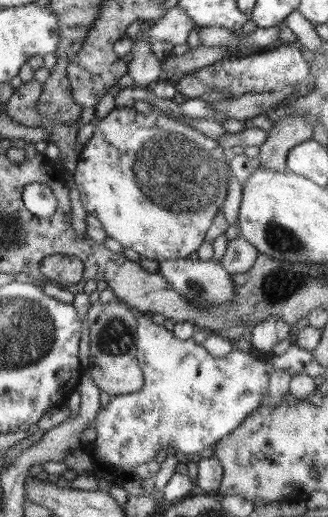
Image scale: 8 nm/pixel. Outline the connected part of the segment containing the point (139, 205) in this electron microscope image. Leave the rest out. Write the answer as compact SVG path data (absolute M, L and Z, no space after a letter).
M115 106L108 116L97 122L94 135L80 152L80 162L74 168L75 183L82 206L86 209L87 214L96 217L102 223L107 236L120 242L124 248L130 248L130 250L138 252L140 256L158 262L168 259L189 258L190 254L196 252L202 242L205 241L206 232L212 226L214 216L223 210L224 200L228 198L228 164L226 164L226 157L224 157L226 153L227 150L220 146L218 140L205 136L197 128L190 127L184 121L170 117L158 109L145 115L132 106L130 108Z

